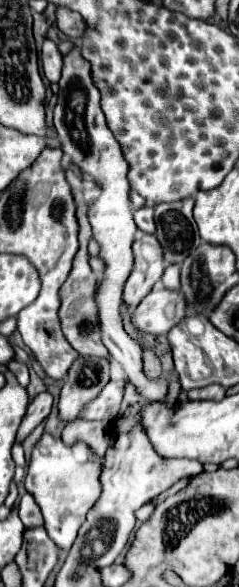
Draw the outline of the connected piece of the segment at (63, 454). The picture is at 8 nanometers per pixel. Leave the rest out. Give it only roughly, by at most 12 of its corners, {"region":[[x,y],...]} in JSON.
{"region":[[43,435],[25,487],[71,549],[99,499],[101,459]]}

